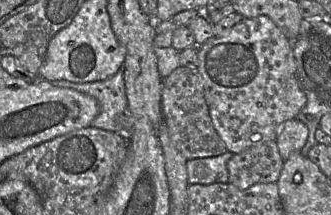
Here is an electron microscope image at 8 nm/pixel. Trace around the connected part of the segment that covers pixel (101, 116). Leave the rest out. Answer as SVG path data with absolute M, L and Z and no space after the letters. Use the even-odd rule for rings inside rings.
M120 68L111 77L94 82L74 83L66 80L49 81L52 85L60 88L69 88L94 97L99 104L99 112L92 120L90 127L99 128L123 134L124 114L128 112L128 102L125 92L123 68Z

